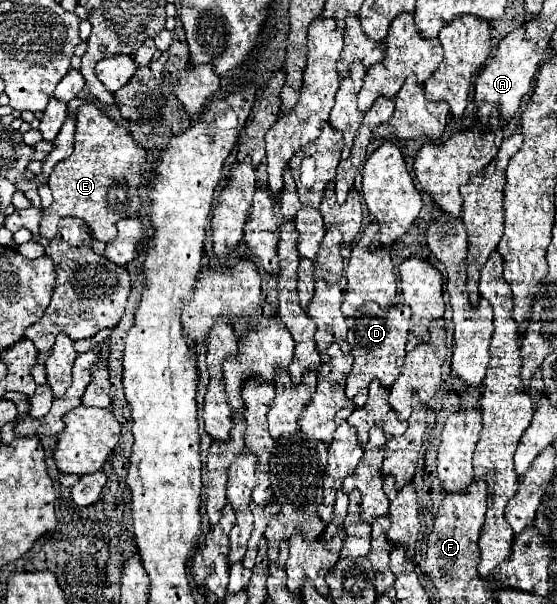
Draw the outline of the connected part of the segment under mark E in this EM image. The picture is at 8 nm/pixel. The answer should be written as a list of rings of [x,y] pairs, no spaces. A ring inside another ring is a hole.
[[[93,102],[83,104],[77,110],[75,150],[69,158],[55,164],[49,176],[53,204],[43,210],[39,234],[51,240],[57,234],[57,224],[61,218],[79,216],[93,230],[95,240],[113,242],[113,238],[117,238],[117,220],[137,216],[143,204],[139,188],[147,164],[145,156],[145,150],[123,126],[109,120]]]

